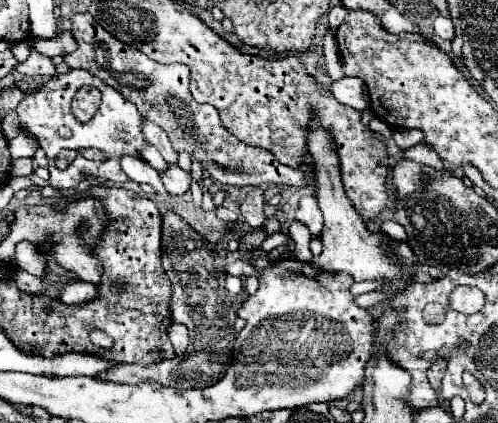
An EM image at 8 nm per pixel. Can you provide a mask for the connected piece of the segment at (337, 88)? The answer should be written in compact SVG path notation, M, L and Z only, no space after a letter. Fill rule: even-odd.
M344 77L340 81L334 81L332 85L332 95L348 105L348 107L354 107L356 111L364 111L370 107L370 101L368 101L368 93L366 93L366 85L362 85L362 81L354 79L354 77Z

